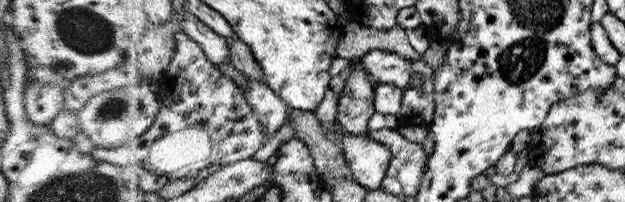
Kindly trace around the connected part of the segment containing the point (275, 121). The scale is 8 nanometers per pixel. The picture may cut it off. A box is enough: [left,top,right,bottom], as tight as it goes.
[244,79,290,138]

